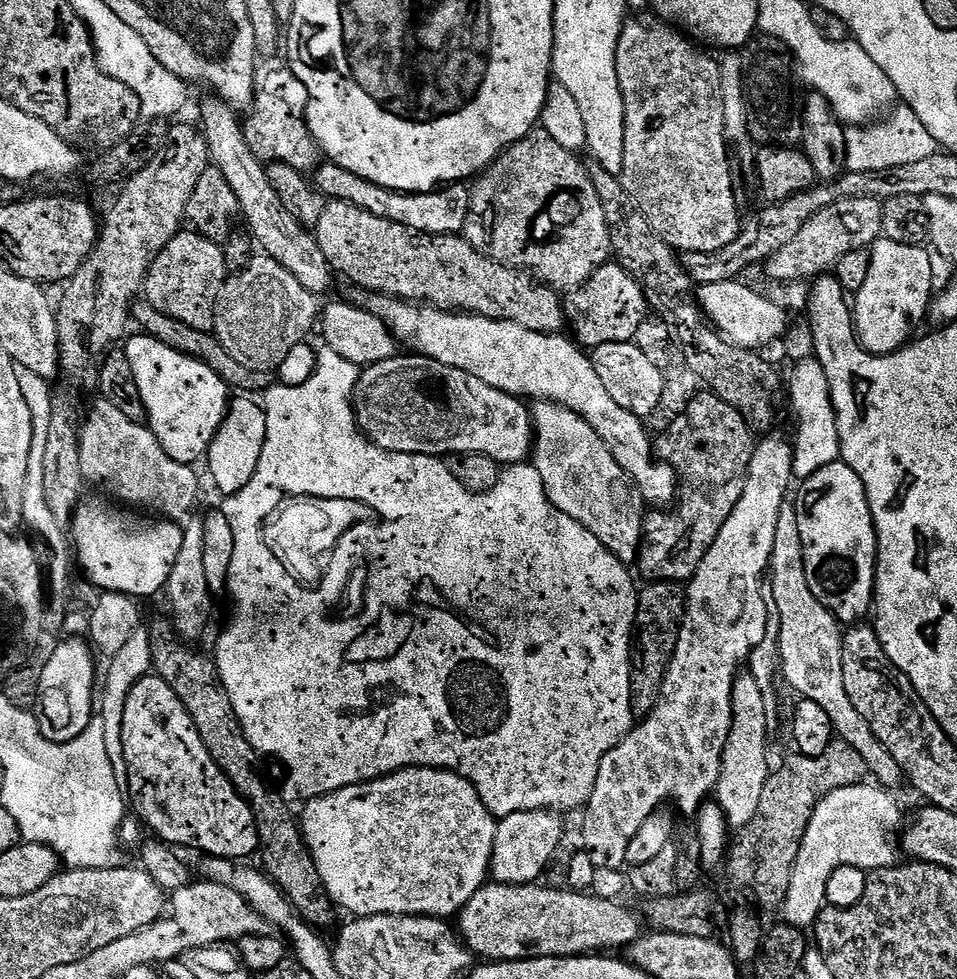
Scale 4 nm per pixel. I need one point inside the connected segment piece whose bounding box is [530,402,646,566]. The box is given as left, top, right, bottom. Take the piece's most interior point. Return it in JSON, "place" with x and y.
{"place":[582,480]}

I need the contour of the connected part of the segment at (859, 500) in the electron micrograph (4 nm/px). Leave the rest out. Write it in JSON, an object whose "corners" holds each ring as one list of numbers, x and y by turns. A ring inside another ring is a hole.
{"corners":[[837,462,822,466,818,474,803,481,800,500,796,504,798,530,802,534,802,550,806,562,806,582,822,606,834,613,841,625,851,626,863,621,864,616,873,611,876,590,876,526,872,523,872,511,868,505,868,495,862,486,862,478,850,470,850,466]]}

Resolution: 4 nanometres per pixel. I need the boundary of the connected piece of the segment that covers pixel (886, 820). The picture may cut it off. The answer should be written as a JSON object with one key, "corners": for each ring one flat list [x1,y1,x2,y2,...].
{"corners":[[865,782,842,786,842,790,834,790,818,802,814,814,810,814,810,826,806,826,802,846,798,848,794,874,790,874,790,890,786,892,782,909,783,923,811,929,828,904,826,886,830,883,830,874,842,866,861,868,866,873,896,867,898,844,892,841,892,832,901,831,896,795,895,791]]}

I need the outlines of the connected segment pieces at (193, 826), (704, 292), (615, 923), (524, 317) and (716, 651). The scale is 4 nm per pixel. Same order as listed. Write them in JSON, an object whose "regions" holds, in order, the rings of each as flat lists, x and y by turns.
{"regions":[[[143,676,130,690,126,698,122,742,128,767,126,792,130,797,131,807,132,804,136,807,135,815,147,827,149,824,156,831,153,833,165,844,179,846,181,849,197,848,208,856,221,856,237,862,259,849,260,839,250,806,240,797,238,790,230,783,227,774,217,766,214,758,210,758,186,706,182,706,178,694,170,690,161,676]],[[735,279,730,282,714,282,714,286,699,286,698,303,712,321,712,327,737,348,764,350,767,344,775,340,776,343,783,341,790,331,787,310,775,304,770,297,740,283,744,282]],[[485,882,458,913,458,932,473,957,484,962,502,960,537,960,551,956,586,956,608,954,612,948,627,949,642,935,642,916,627,908,620,900,607,900,587,891,571,891,567,887,547,888,544,882,534,884,497,884]],[[329,200,326,210,322,210,322,218,318,220,314,235,333,273,340,275,341,272,346,279,353,280,360,287,370,288,368,290,371,293,419,302,440,308,443,312,471,312,474,316,514,322,518,326,526,326,526,330,551,336,565,331,564,302,557,289,549,288,523,268,510,268,507,264,499,264,489,256,483,256,474,250,474,246,470,246,463,235,431,236,410,230,410,226,398,226,398,222,378,218,378,214,370,214,341,200]],[[768,434,763,437,764,440,755,445,750,458,750,466,748,467,748,477,744,483,742,490,742,498,738,498,738,506,734,506,734,514,730,514,730,518,726,518,726,526,722,526,722,530,718,530,718,538,714,538,714,546,710,546,710,550,706,554,706,558,702,558,702,562,698,566,698,570,693,574,692,579,687,581,686,595,688,597,688,607,684,609,684,621,680,627,680,637,678,638,678,646,674,650,672,660,668,664,668,673,666,674,666,682,662,686,662,694,657,696,654,710,647,713,643,717,644,720,635,725,631,732,625,734,622,742,618,742,618,746,614,746,614,750,610,750,602,758,602,766,598,770,598,782,594,782,594,790,592,797,588,799,586,805,586,824,585,824,585,846,590,858,593,859,594,866,598,868,618,868,623,869,628,864,626,852,630,846,630,842,634,838,634,834,638,834,638,830,642,830,642,822,646,822,646,818,650,818,650,814,661,811,665,807,667,800,673,800,686,815,695,817,700,809,704,807,710,794,715,793,716,783,720,777,722,770,722,756,726,750,726,744,730,738,730,730,732,729,732,691,738,673,749,663,749,656,752,651,765,637,767,626,766,604,762,598,762,586,766,580,765,573,769,571,772,562,772,551,774,550,774,538,778,534,778,514,782,510,782,506,789,499,788,487,794,484,792,467,794,466,794,444,791,439,788,440,784,436,776,436,777,434]]]}

